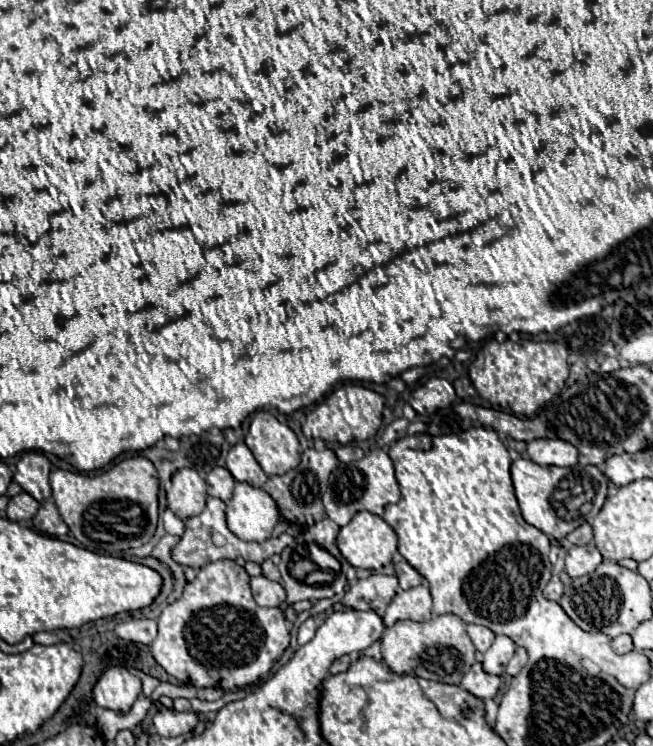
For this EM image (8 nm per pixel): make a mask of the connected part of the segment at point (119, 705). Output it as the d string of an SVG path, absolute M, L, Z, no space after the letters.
M122 666L106 668L94 686L94 702L118 714L126 714L140 694L140 680Z

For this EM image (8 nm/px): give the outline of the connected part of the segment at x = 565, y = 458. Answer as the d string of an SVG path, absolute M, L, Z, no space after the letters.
M532 440L526 450L528 458L540 466L576 466L578 450L564 440Z

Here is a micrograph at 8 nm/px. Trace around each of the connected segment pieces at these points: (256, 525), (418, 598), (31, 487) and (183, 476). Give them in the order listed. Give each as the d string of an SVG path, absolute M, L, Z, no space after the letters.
M238 482L226 508L228 528L246 542L264 542L272 536L280 512L272 496L246 482Z
M416 586L410 590L400 590L386 614L382 616L386 626L392 626L398 620L414 620L414 622L424 622L432 618L432 596L426 586Z
M24 452L22 458L16 464L16 474L14 480L38 502L46 500L52 496L52 488L48 484L48 474L50 474L50 460L44 454L38 452Z
M185 467L172 476L168 490L168 508L182 520L198 516L206 504L206 482L194 467Z

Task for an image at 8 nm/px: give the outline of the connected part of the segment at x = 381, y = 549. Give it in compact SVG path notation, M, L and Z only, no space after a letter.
M358 512L348 526L340 528L338 548L354 568L382 570L392 564L398 536L380 516Z

